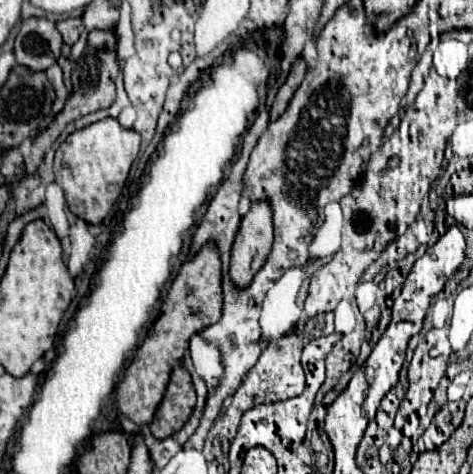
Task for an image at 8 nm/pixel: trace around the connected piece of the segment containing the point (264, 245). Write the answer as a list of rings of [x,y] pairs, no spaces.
[[[256,201],[242,217],[240,231],[232,245],[230,277],[238,287],[248,287],[252,277],[264,265],[272,247],[272,207],[268,201]]]

